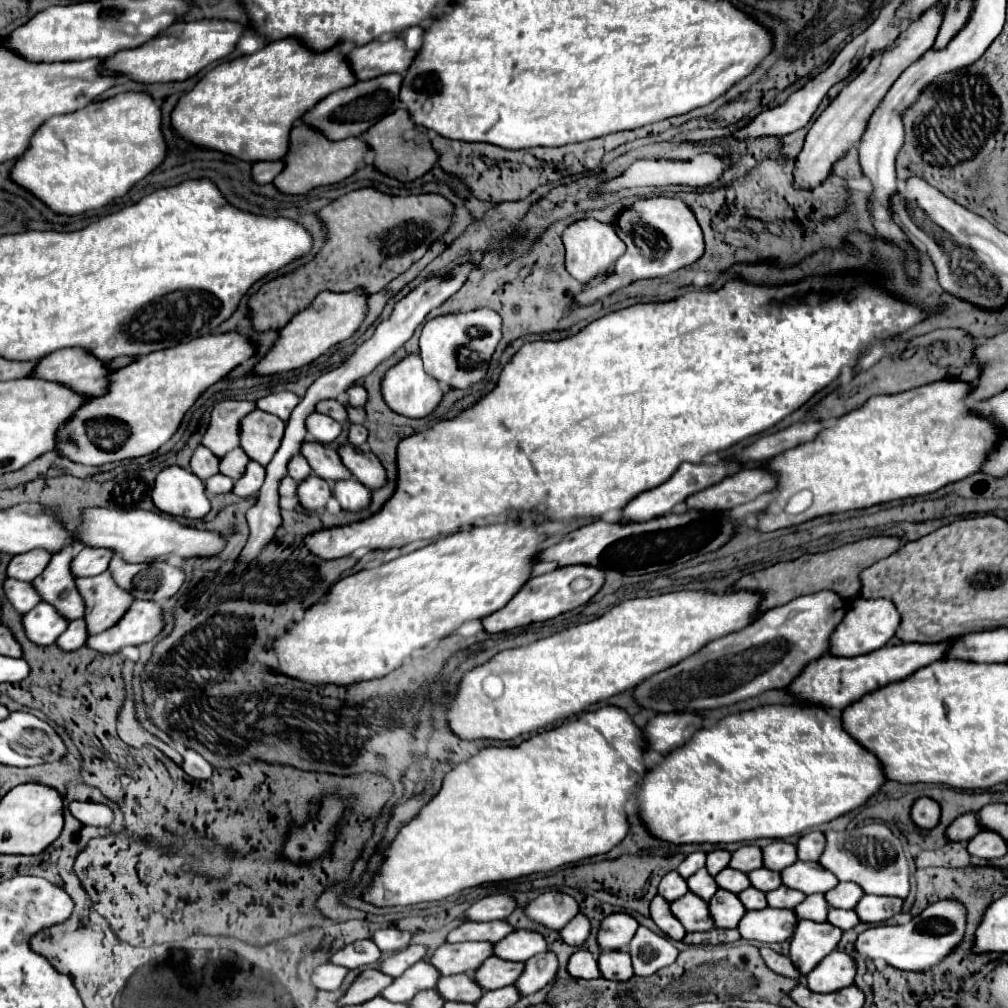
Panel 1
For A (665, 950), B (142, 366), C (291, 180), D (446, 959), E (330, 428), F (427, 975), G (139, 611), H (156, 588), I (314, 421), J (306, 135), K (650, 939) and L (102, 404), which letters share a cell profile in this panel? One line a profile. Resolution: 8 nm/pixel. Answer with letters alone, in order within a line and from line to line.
A K
B L
C J
D
E I
F
G
H

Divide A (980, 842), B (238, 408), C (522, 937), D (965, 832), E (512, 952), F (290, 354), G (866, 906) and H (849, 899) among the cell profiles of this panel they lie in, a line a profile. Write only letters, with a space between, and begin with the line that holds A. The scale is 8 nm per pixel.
A
B
C E
D
F
G
H

